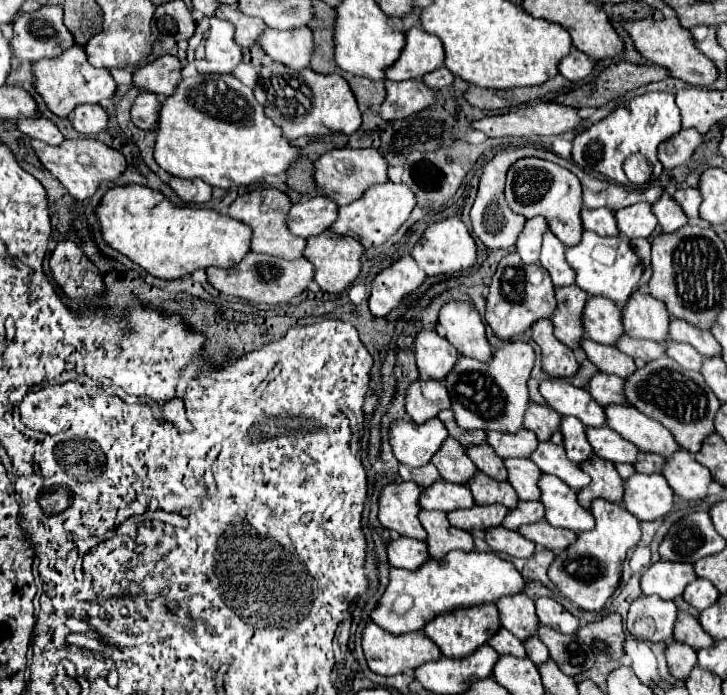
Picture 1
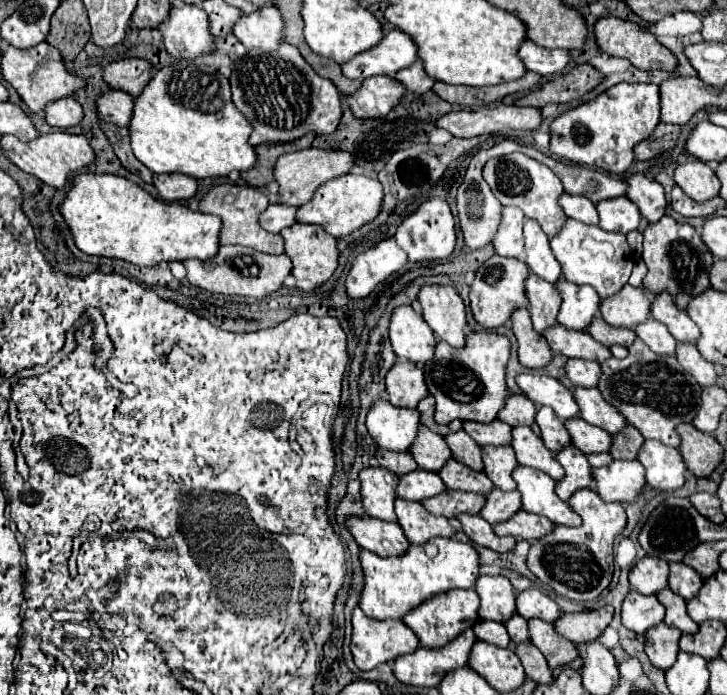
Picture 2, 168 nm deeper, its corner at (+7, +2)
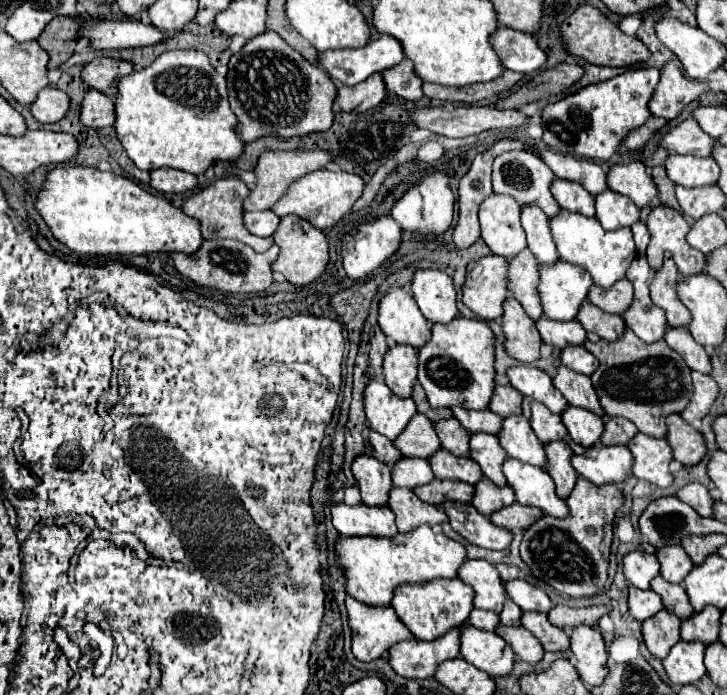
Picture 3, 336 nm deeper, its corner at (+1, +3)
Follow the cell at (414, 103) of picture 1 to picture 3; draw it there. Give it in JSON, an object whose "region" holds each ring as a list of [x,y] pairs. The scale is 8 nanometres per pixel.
{"region":[[[372,74],[368,80],[356,86],[340,86],[336,94],[336,104],[342,112],[366,112],[378,106],[386,98],[386,86],[380,74]]]}

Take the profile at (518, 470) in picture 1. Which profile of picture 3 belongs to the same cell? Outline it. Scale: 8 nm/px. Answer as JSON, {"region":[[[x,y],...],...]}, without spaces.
{"region":[[[470,434],[470,458],[478,462],[482,474],[492,480],[496,486],[506,486],[506,478],[502,474],[502,462],[506,458],[504,448],[498,438],[492,434]]]}

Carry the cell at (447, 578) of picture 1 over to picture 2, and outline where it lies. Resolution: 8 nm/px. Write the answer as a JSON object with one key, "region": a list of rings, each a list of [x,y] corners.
{"region":[[[442,537],[420,547],[410,545],[408,553],[400,557],[378,557],[362,549],[360,561],[366,575],[360,609],[370,619],[402,619],[434,595],[452,589],[472,589],[480,577],[480,555],[474,545]]]}

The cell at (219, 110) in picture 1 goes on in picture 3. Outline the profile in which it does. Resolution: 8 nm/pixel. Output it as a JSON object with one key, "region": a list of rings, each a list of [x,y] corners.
{"region":[[[198,50],[164,52],[150,66],[120,78],[114,114],[116,136],[140,170],[168,166],[198,176],[214,160],[234,160],[244,150],[232,128],[236,116],[228,106],[226,78]]]}

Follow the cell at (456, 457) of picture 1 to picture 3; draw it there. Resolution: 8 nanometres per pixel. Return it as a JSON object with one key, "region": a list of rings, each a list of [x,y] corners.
{"region":[[[416,414],[408,422],[408,428],[404,428],[404,432],[396,438],[394,446],[402,452],[402,456],[428,458],[440,448],[440,440],[434,432],[434,424],[424,414]]]}

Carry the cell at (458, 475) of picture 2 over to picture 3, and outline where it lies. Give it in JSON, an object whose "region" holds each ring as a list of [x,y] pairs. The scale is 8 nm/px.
{"region":[[[444,448],[436,450],[428,458],[428,462],[430,462],[430,468],[432,468],[434,476],[442,478],[442,480],[462,480],[462,482],[468,482],[468,484],[474,486],[482,478],[480,466],[476,462],[472,462],[470,458],[452,456]]]}

